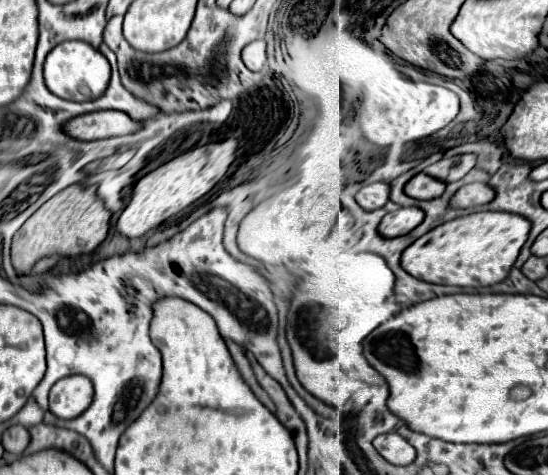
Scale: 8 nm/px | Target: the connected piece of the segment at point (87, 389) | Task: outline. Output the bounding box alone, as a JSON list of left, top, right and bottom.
[49,375,93,419]

